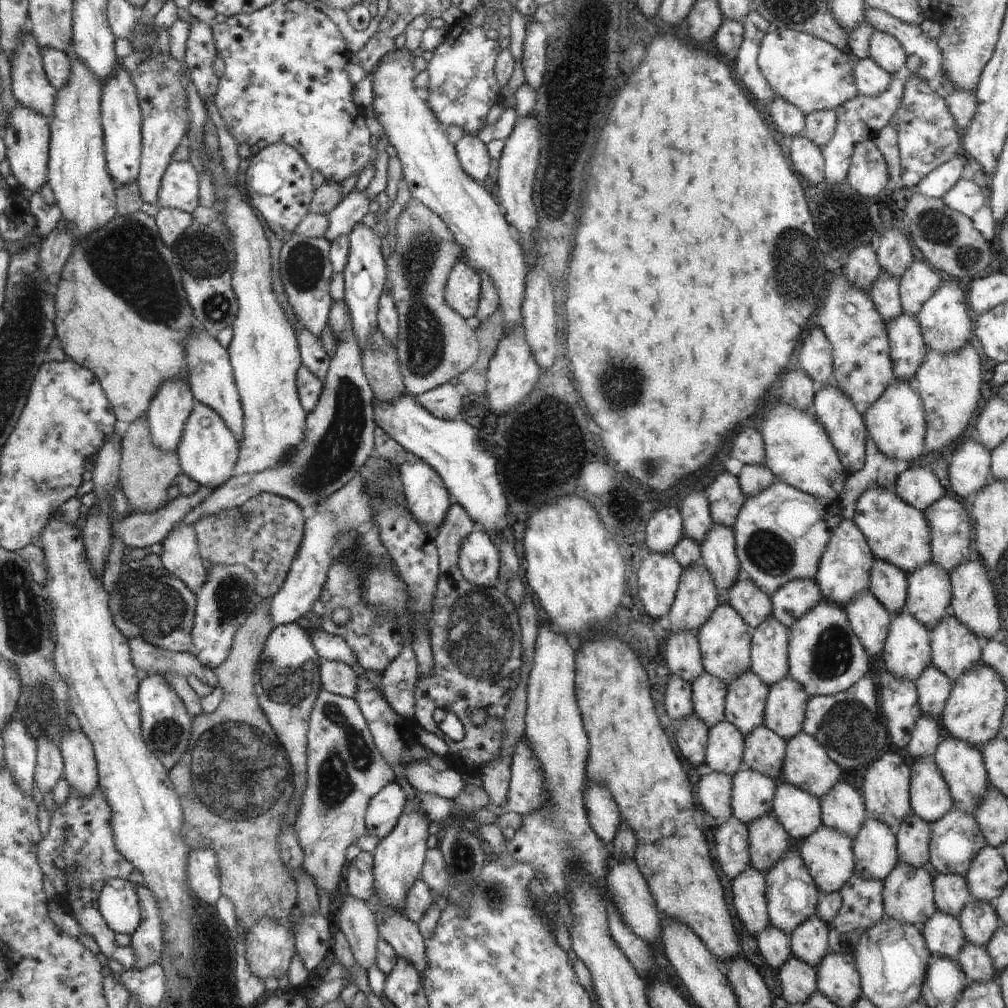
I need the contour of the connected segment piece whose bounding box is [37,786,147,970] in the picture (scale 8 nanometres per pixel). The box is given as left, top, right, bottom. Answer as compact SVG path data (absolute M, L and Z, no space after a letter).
M98 786L93 793L88 796L79 795L79 792L70 787L68 797L63 804L54 801L51 809L51 821L48 833L38 845L38 862L44 876L50 880L54 890L56 890L55 904L63 906L66 912L78 923L84 934L92 936L98 944L100 951L107 959L113 959L120 963L124 970L132 968L135 956L129 947L117 946L114 941L115 932L105 923L97 907L97 898L99 897L102 885L106 884L108 879L123 878L128 879L135 885L147 887L144 875L118 850L111 827L112 811L107 801L104 791Z

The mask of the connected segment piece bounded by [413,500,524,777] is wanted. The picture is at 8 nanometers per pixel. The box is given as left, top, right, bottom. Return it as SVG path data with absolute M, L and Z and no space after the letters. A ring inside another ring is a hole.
M453 500L451 507L446 511L445 519L439 526L439 532L433 539L437 546L439 556L439 579L437 592L434 595L433 611L431 612L432 622L429 625L429 637L433 658L431 675L427 677L417 677L417 683L414 691L416 722L422 729L438 738L442 738L449 748L445 759L451 768L460 774L467 773L470 776L482 776L482 770L490 763L499 758L501 746L503 743L503 724L507 711L507 704L512 698L514 689L521 678L523 661L523 648L521 645L521 626L517 617L517 608L509 597L499 590L500 584L496 587L482 588L470 581L462 574L459 567L459 544L466 535L474 531L474 523L456 500ZM482 708L487 714L486 720L481 725L472 723L472 712ZM434 710L448 710L456 714L456 718L462 722L465 728L465 736L461 741L450 739L438 727L438 724L432 718Z

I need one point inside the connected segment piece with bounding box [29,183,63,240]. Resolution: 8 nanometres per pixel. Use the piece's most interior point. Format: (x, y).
(42, 204)

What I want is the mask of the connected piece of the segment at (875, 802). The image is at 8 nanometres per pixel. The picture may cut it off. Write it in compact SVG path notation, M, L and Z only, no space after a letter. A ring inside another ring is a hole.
M894 750L886 752L880 759L872 761L862 778L862 796L864 796L866 816L881 821L896 831L900 823L912 814L909 801L910 779L910 766Z

